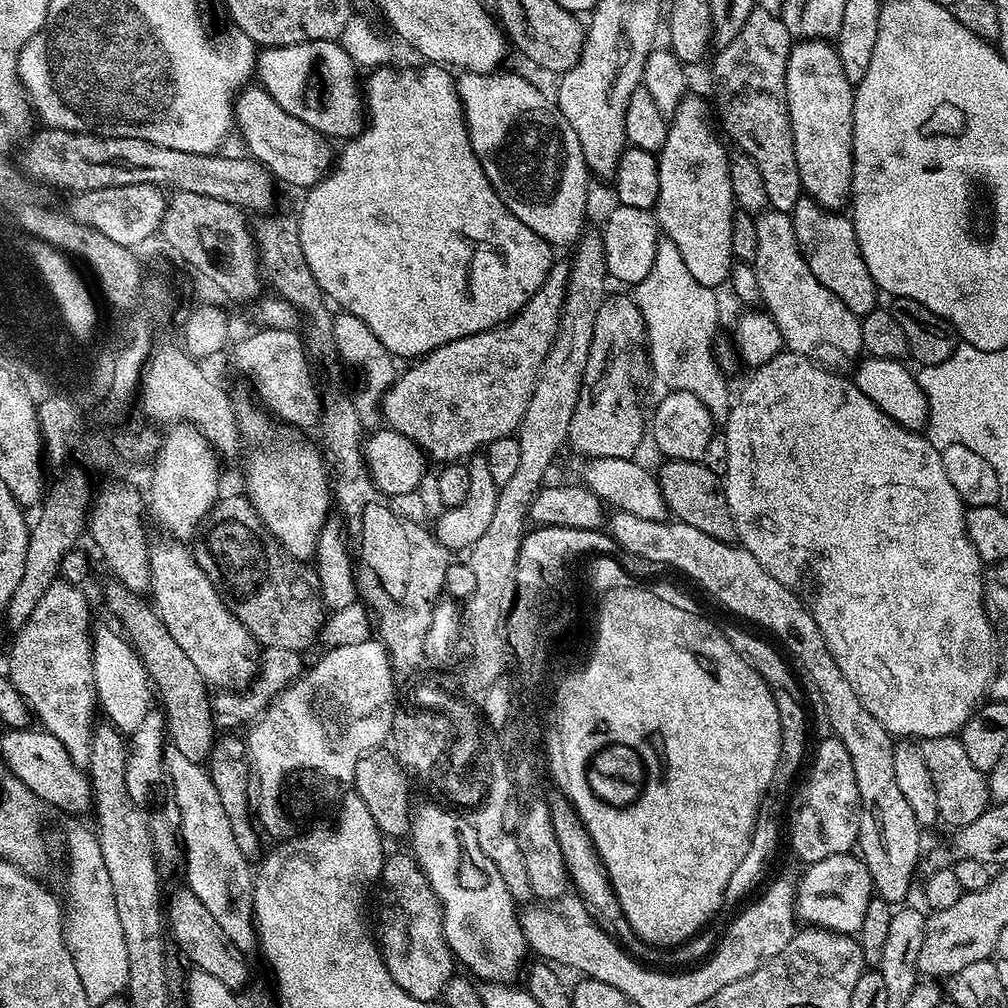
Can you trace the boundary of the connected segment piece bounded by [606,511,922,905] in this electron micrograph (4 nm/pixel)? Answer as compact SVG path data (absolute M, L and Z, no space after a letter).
M613 511L607 517L606 528L625 553L664 563L672 570L677 568L682 575L701 584L726 611L749 620L744 621L749 625L761 624L769 628L777 636L775 639L796 655L824 703L831 735L838 737L842 746L850 750L850 762L854 762L854 778L858 778L860 795L858 855L870 870L875 895L888 904L904 902L899 900L907 898L912 879L918 876L922 829L898 786L898 778L894 778L894 737L870 710L866 710L858 694L854 694L854 686L846 682L846 674L838 670L838 662L834 662L826 638L822 638L822 630L818 630L818 622L814 622L808 607L789 588L782 586L774 574L767 572L754 554L735 543L710 538L710 534L702 534L702 530L694 530L694 526L681 520L651 520L638 518L638 514Z

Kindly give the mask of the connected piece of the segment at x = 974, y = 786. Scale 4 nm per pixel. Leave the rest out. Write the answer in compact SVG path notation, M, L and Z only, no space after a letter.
M939 736L930 738L920 744L922 758L926 758L926 766L930 766L930 778L934 782L934 790L938 790L938 814L943 823L949 824L949 829L955 830L970 826L970 822L975 822L977 818L982 818L982 814L990 807L990 797L988 794L988 777L978 766L970 763L970 758L963 748L962 742L956 736Z

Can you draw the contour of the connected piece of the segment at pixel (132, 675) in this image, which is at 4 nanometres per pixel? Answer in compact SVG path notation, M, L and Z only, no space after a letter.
M115 627L100 628L91 633L92 673L96 684L96 703L105 712L107 723L113 724L121 734L131 734L148 717L154 704L148 672L135 648Z

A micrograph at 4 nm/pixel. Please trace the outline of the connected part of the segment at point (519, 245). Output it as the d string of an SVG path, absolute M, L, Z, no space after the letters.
M431 62L421 65L421 68L380 66L369 75L373 76L369 78L368 84L366 80L367 120L363 129L345 143L348 145L341 152L339 149L328 175L303 193L304 205L298 209L302 251L310 266L310 273L317 279L325 297L332 304L336 303L337 309L360 318L374 332L374 337L382 342L382 346L396 358L427 356L438 346L449 344L452 340L475 332L485 332L497 324L506 323L532 297L534 290L538 290L540 281L546 278L554 263L553 257L548 257L549 244L534 234L530 226L518 222L502 198L498 198L494 186L490 186L470 146L468 128L464 124L464 108L460 105L458 84L454 76L452 80L453 73L447 67Z

